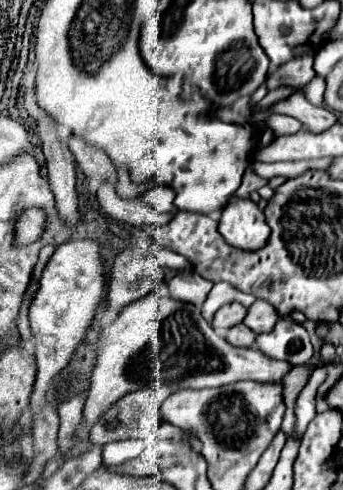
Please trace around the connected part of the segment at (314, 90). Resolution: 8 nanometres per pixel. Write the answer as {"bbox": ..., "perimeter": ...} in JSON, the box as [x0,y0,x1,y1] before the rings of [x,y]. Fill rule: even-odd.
{"bbox":[303,77,325,105],"perimeter":[[[315,77],[307,87],[303,87],[305,95],[309,101],[313,101],[315,105],[325,105],[325,79],[323,77]]]}

